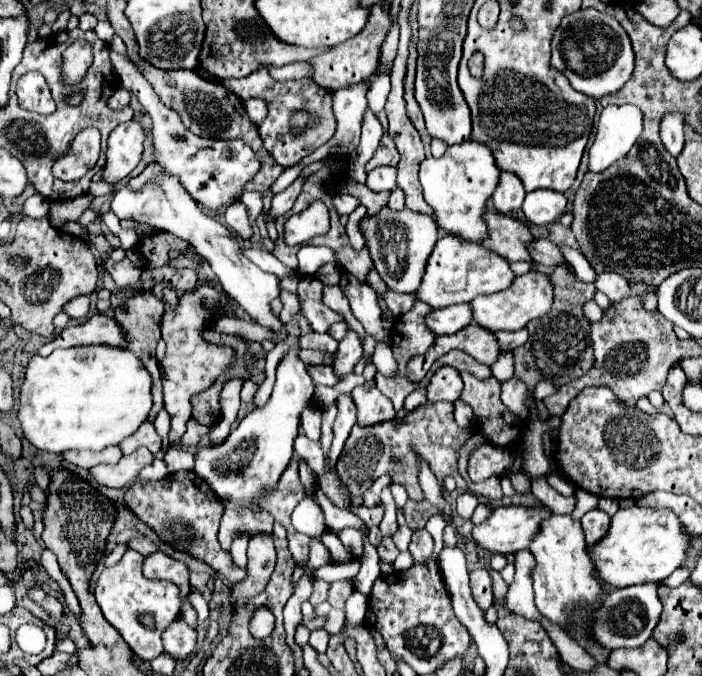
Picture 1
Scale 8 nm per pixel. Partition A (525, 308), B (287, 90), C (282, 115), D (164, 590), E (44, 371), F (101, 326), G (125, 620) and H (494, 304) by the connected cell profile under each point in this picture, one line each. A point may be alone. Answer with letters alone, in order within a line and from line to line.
A H
B C
D G
E
F

